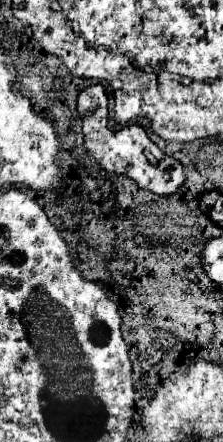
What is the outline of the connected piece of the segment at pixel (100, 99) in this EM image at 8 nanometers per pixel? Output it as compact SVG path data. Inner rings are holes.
M94 84L94 86L84 88L78 94L76 106L78 106L78 114L82 116L82 124L84 124L84 148L106 172L126 176L132 182L136 182L140 188L150 190L154 194L174 194L182 186L184 166L178 160L168 158L146 136L144 128L134 126L134 124L122 126L120 130L118 128L108 128L108 98L106 98L106 92L104 92L102 84ZM146 150L154 152L152 162L146 158Z

